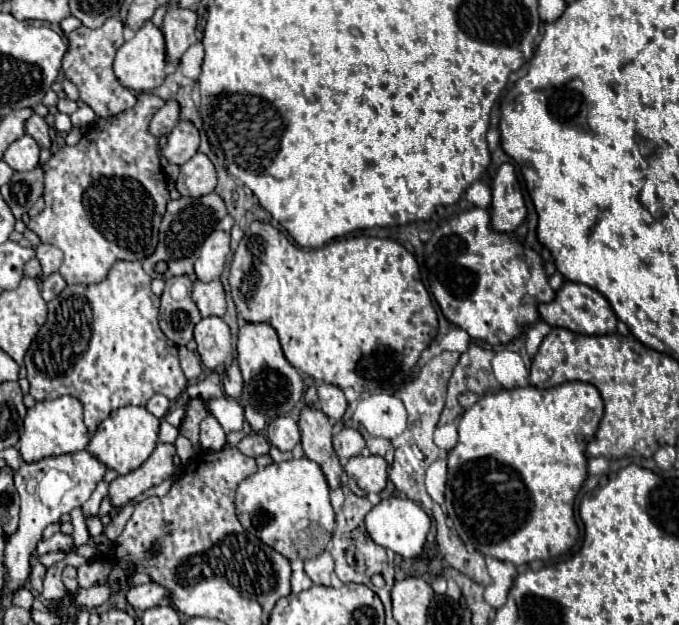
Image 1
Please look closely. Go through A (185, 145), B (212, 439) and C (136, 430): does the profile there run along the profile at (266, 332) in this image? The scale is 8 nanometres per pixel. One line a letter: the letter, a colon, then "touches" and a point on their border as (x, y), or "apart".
A: apart
B: apart
C: apart

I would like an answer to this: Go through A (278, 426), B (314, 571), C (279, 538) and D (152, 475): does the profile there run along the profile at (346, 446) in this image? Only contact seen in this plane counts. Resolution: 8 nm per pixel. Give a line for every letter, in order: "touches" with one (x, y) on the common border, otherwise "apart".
A: apart
B: apart
C: apart
D: apart

